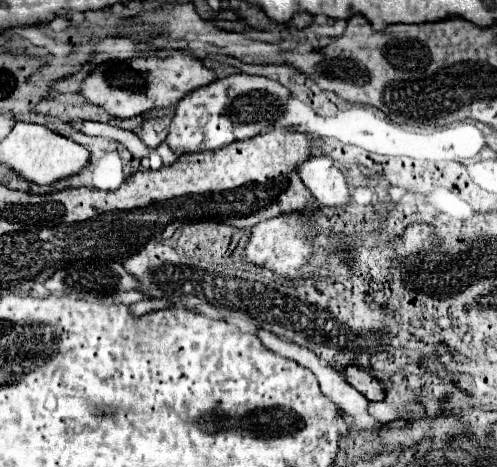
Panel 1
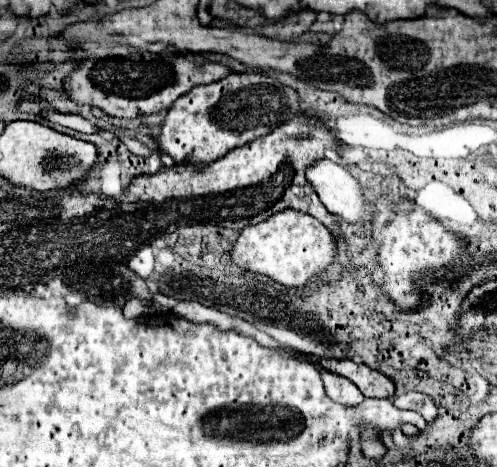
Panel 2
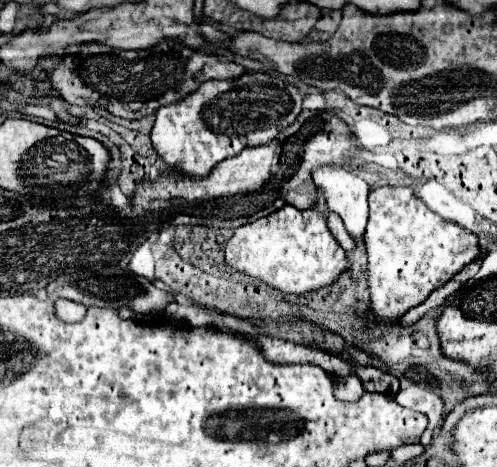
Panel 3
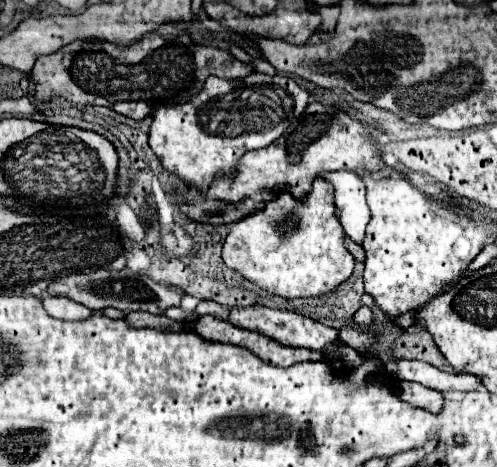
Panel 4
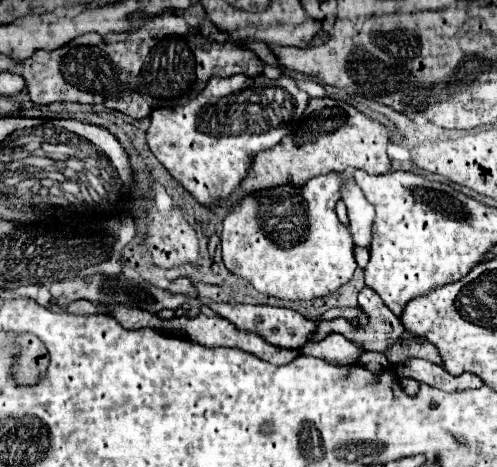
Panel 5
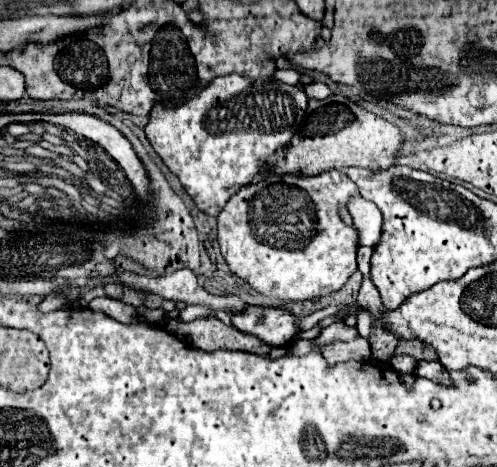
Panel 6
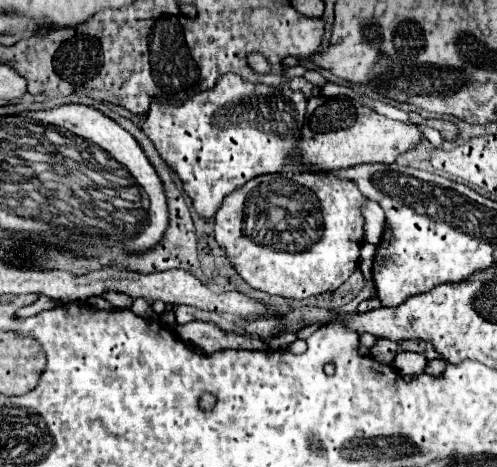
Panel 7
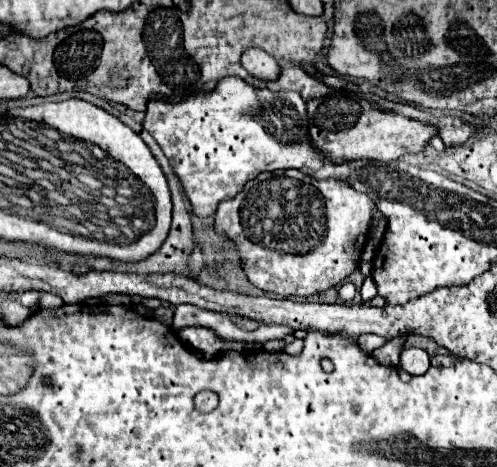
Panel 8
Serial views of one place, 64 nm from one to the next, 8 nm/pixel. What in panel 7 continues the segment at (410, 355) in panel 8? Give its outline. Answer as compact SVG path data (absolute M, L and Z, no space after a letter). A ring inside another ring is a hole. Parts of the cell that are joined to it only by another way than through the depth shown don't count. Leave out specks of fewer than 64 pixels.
M398 352L396 358L392 360L392 366L400 372L400 374L408 374L408 376L420 376L426 368L426 358L422 354L416 352Z

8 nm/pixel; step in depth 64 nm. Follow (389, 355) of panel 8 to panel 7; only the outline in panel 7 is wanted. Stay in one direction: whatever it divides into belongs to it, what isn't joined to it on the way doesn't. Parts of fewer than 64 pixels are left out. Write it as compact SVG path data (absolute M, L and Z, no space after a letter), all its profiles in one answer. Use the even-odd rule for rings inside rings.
M378 338L376 344L370 348L370 356L382 364L390 364L396 356L396 350L398 350L398 342L390 342L390 340L384 340L384 338Z

